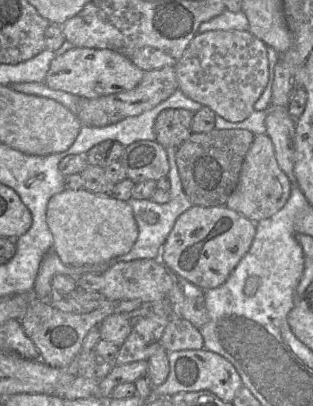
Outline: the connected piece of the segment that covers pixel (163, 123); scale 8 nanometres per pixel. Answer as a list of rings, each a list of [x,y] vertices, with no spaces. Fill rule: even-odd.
[[[182,108],[165,109],[154,124],[156,141],[165,149],[178,148],[193,132],[194,113]]]

